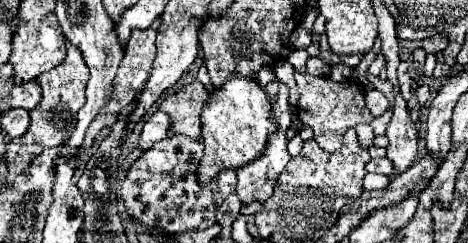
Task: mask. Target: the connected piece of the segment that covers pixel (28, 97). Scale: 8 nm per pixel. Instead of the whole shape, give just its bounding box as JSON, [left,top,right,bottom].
[24,81,42,109]

